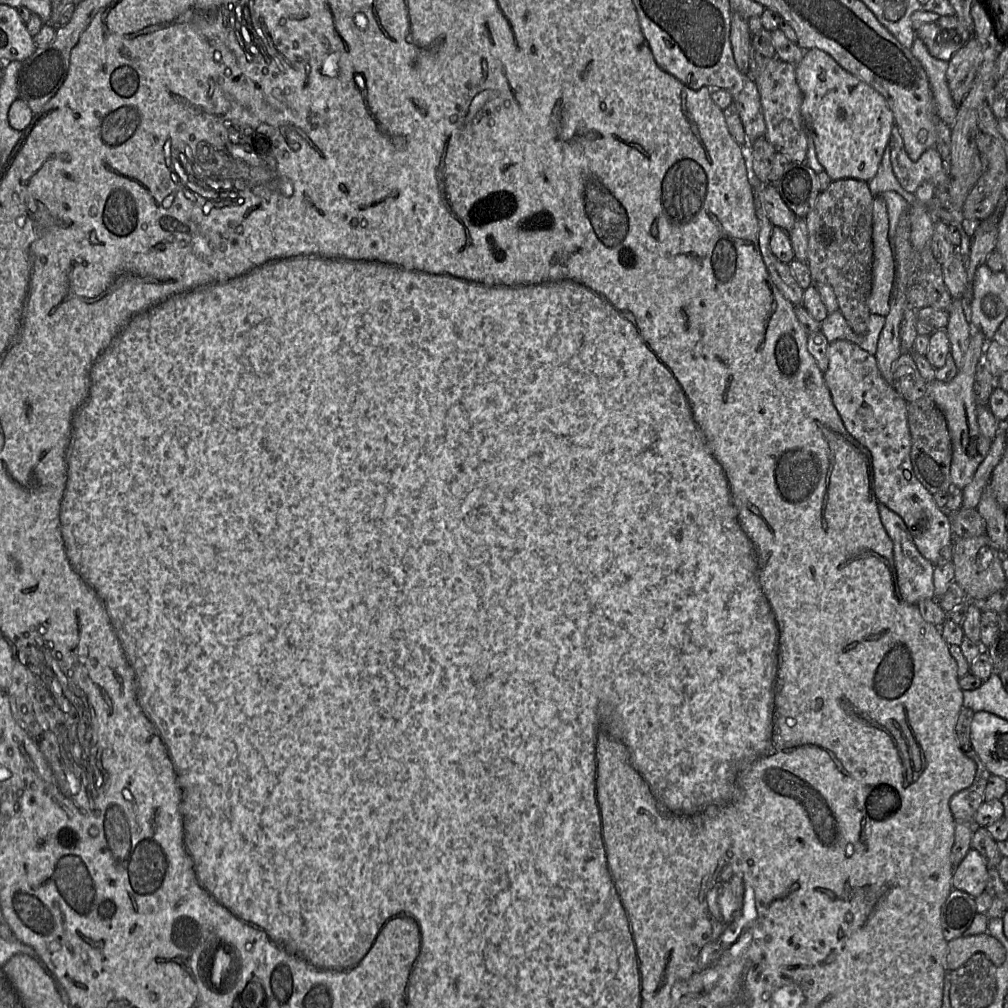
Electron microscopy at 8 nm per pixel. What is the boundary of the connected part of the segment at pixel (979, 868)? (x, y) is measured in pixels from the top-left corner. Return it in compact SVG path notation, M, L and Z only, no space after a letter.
M970 848L962 862L954 868L952 876L953 889L966 892L976 898L985 892L988 869L981 854Z

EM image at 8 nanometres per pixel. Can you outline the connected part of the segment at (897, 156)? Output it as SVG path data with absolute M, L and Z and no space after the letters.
M896 125L892 127L888 146L893 172L907 192L915 194L917 188L926 181L932 182L936 189L940 185L947 185L948 167L935 147L927 149L917 161L910 160Z

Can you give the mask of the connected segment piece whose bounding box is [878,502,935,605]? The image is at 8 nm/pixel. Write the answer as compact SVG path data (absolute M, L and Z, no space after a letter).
M879 502L878 509L881 522L893 542L894 563L901 596L907 603L914 605L917 605L922 599L934 598L935 566L920 554L903 519Z

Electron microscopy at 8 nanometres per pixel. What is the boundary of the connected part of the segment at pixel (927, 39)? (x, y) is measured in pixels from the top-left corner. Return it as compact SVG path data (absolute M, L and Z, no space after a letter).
M956 15L940 16L936 21L925 23L914 31L916 38L923 41L933 57L946 62L973 36L973 32Z

